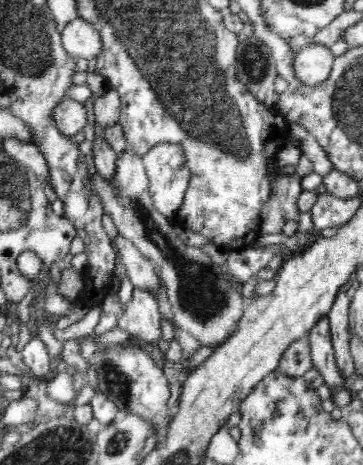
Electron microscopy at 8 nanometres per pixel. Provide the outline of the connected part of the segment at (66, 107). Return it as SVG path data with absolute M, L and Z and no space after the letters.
M65 97L53 109L51 118L55 120L55 124L57 124L62 135L73 138L77 133L84 131L83 127L87 123L87 109L84 103Z

